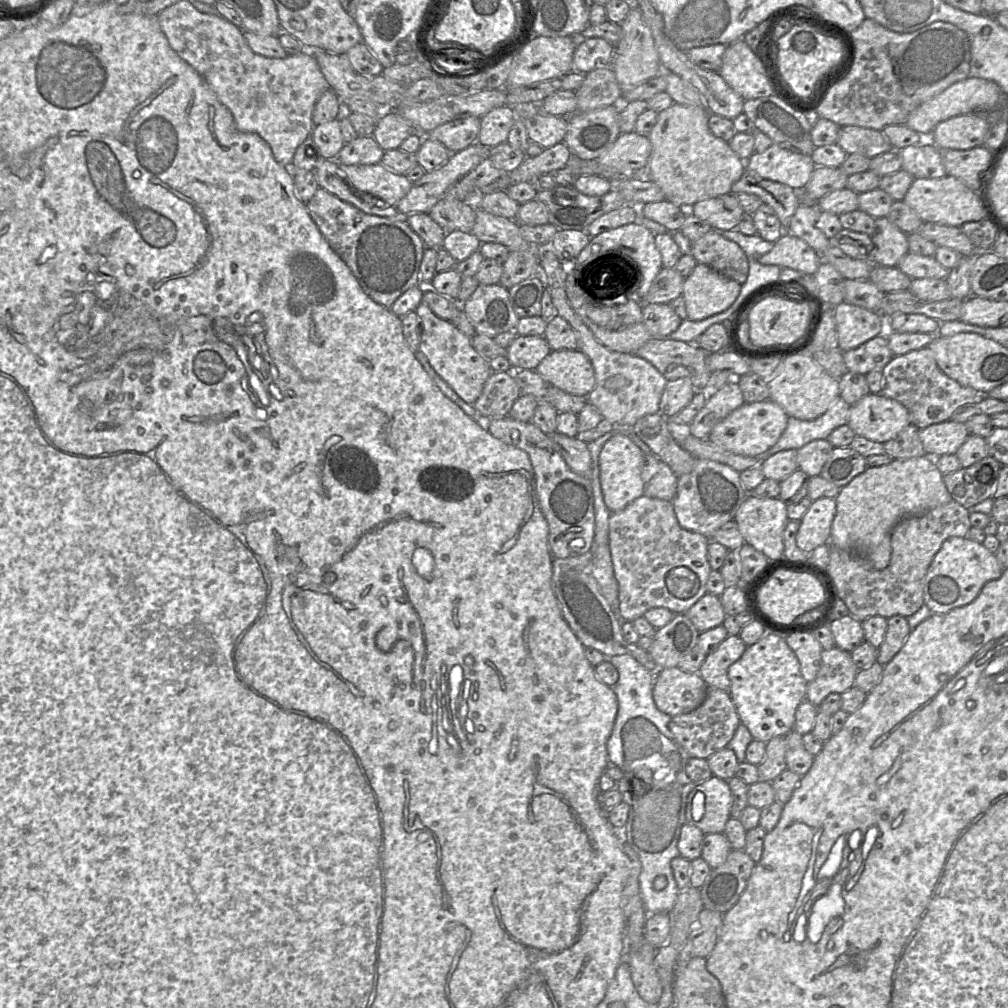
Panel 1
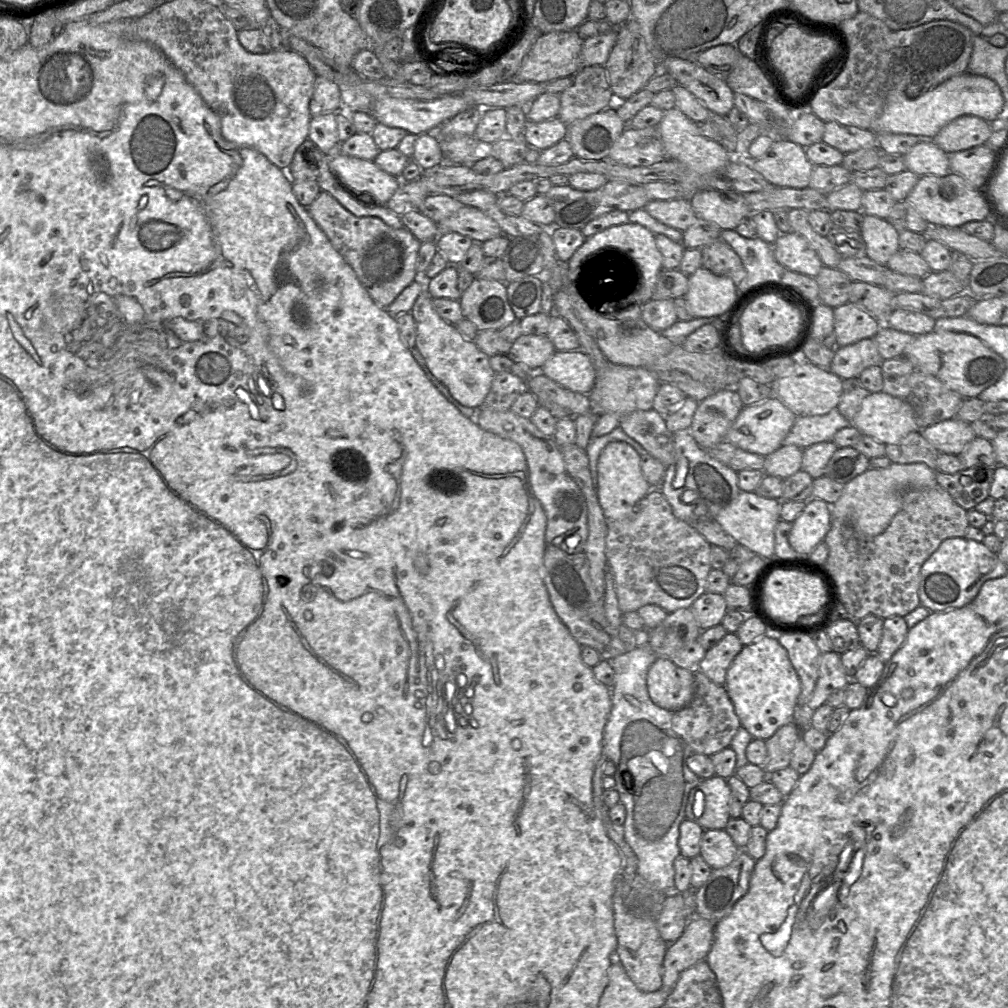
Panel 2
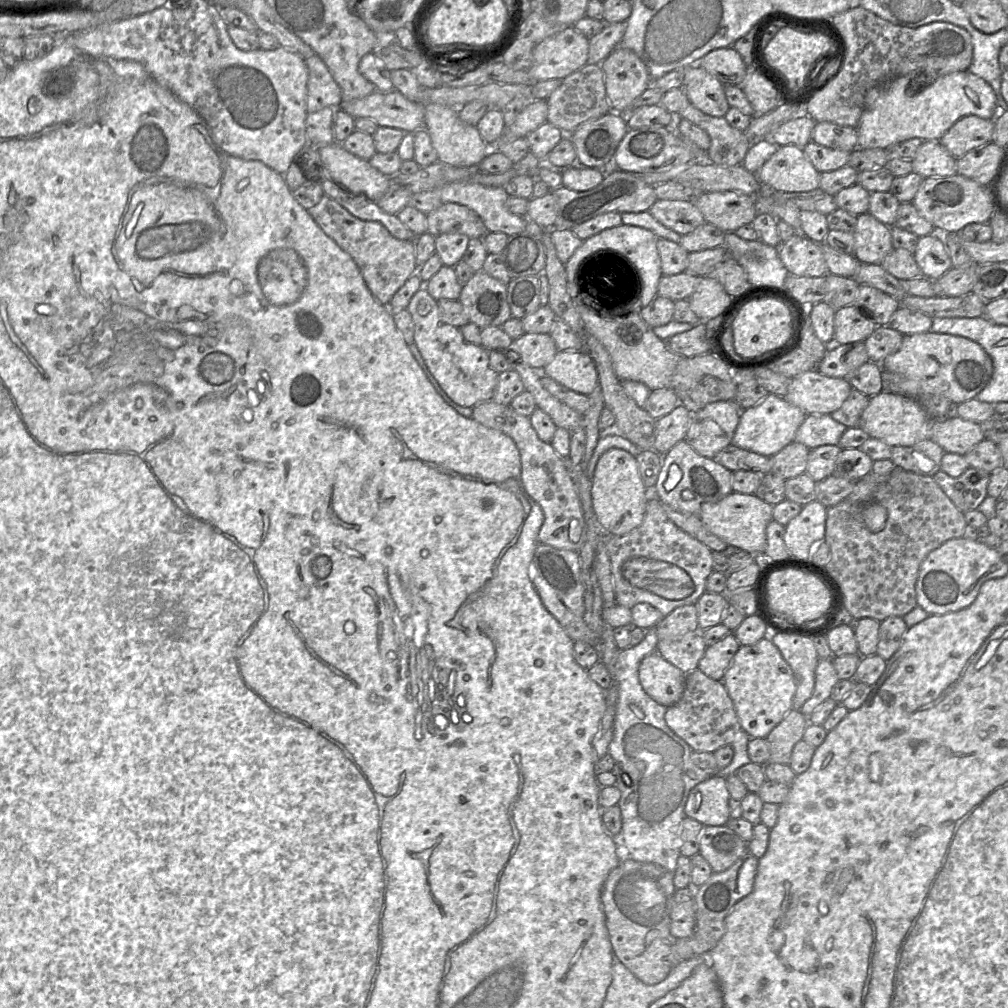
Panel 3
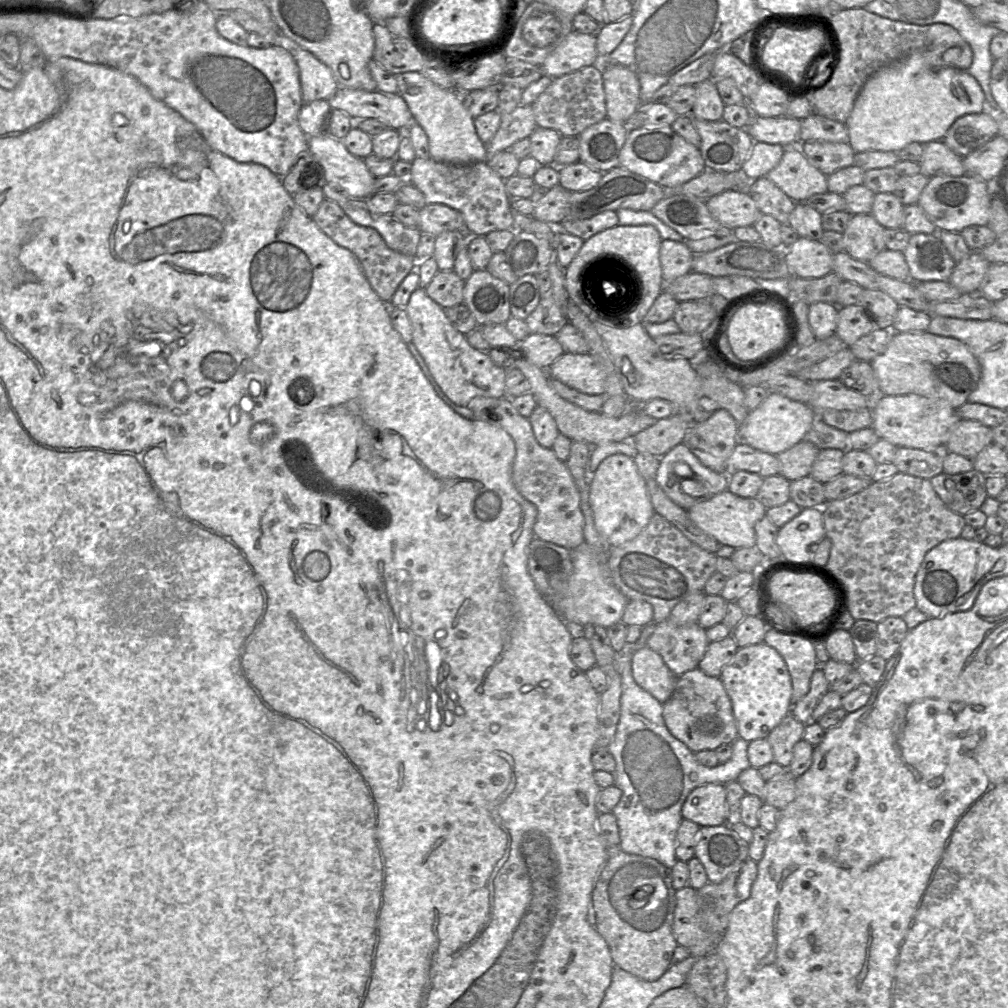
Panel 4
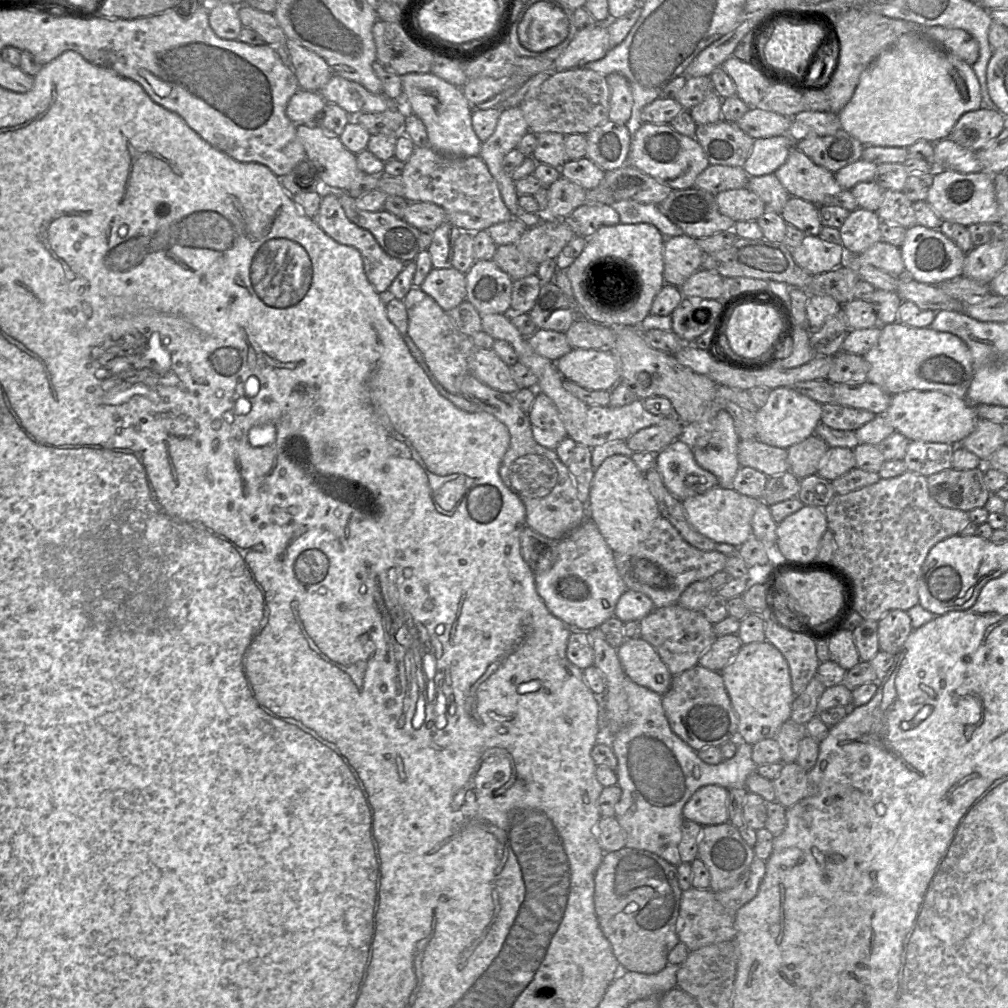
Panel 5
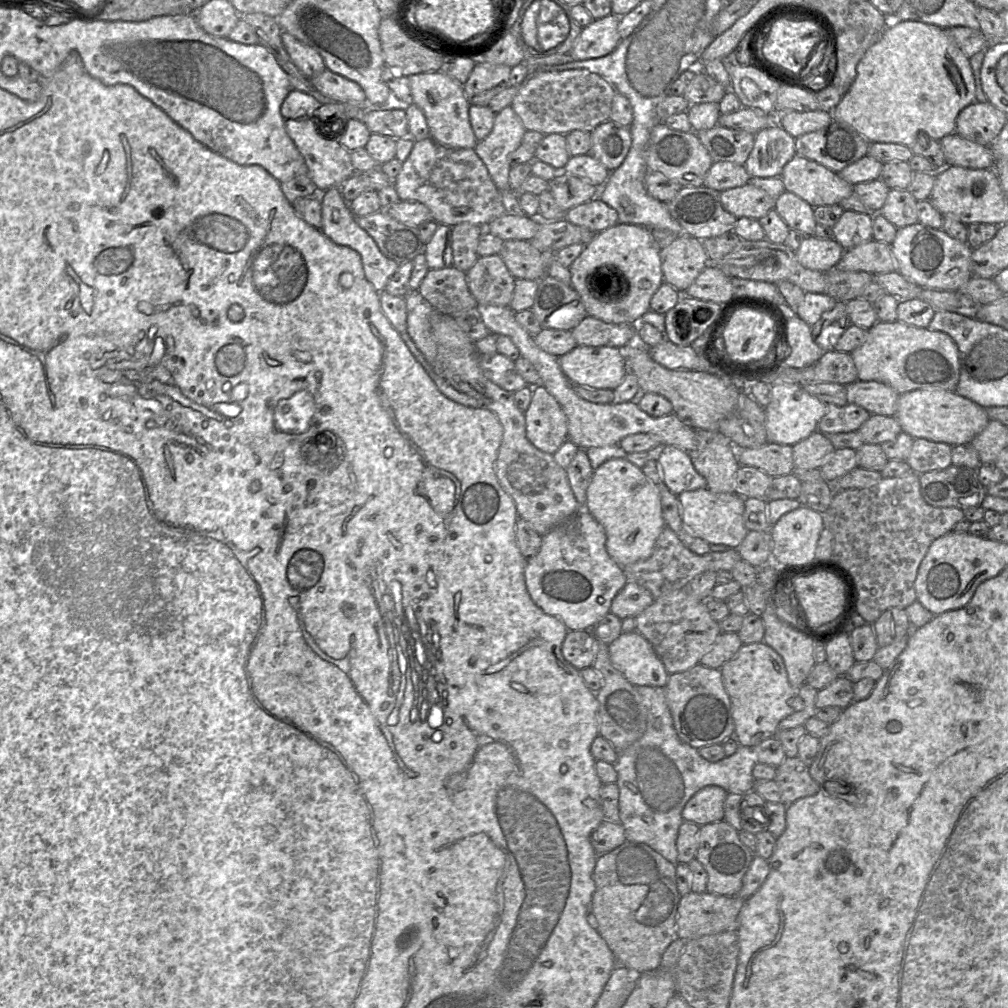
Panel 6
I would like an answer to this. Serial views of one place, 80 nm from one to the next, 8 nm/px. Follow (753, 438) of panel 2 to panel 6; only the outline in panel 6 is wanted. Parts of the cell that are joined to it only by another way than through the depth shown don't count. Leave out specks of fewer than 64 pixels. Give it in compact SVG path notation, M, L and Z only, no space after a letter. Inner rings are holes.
M775 383L771 386L770 402L764 408L766 432L769 443L793 446L818 430L822 417L826 414L824 402L808 393L802 384Z

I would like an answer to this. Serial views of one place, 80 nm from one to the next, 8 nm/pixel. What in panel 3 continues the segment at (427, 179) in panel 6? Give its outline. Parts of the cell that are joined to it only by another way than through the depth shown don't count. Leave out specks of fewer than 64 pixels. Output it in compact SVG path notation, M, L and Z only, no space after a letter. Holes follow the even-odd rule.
M456 182L434 190L442 203L457 203L476 212L489 232L512 236L526 230L526 218L513 214L507 207L510 196L505 187Z

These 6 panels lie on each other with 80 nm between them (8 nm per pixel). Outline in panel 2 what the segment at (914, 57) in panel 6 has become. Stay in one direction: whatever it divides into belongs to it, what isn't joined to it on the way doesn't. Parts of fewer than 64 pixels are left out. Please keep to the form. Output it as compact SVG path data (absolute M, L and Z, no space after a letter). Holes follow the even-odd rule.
M965 72L951 77L916 99L907 99L902 91L891 91L888 94L882 114L871 124L870 130L875 134L908 134L933 138L941 128L958 117L976 116L991 123L1005 114L1005 102L999 86L987 77Z

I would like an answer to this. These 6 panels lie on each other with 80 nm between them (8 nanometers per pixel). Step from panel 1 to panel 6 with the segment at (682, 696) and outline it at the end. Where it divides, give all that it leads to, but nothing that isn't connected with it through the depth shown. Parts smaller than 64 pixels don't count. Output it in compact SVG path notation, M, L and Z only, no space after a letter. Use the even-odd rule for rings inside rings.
M622 632L608 645L614 667L632 685L665 687L669 673L652 645L639 632Z

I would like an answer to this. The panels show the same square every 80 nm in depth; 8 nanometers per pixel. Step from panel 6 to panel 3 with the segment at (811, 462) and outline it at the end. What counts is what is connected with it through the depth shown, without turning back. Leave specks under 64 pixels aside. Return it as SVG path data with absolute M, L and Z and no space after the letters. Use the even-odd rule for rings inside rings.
M792 442L772 456L771 473L788 480L806 473L810 449L805 445Z

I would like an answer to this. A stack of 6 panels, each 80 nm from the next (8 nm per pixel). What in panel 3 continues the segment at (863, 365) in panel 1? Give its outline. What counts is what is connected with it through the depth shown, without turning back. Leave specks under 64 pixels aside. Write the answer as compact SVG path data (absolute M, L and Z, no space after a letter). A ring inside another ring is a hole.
M863 341L833 344L829 346L816 369L829 377L847 379L853 371L868 361L869 357Z

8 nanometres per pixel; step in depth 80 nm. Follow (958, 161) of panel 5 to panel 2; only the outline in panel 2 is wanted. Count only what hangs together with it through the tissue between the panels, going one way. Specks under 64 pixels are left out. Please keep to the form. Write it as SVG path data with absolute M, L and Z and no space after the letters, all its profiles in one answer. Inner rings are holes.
M919 142L912 146L903 159L906 169L917 176L946 176L951 173L948 155L933 142Z

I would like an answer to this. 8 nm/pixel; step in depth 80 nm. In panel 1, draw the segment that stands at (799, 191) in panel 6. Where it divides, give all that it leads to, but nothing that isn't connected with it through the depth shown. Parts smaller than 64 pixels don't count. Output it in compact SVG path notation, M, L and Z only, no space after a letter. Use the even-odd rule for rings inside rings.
M773 142L765 151L754 152L746 161L746 169L761 177L804 190L816 167L811 156Z

